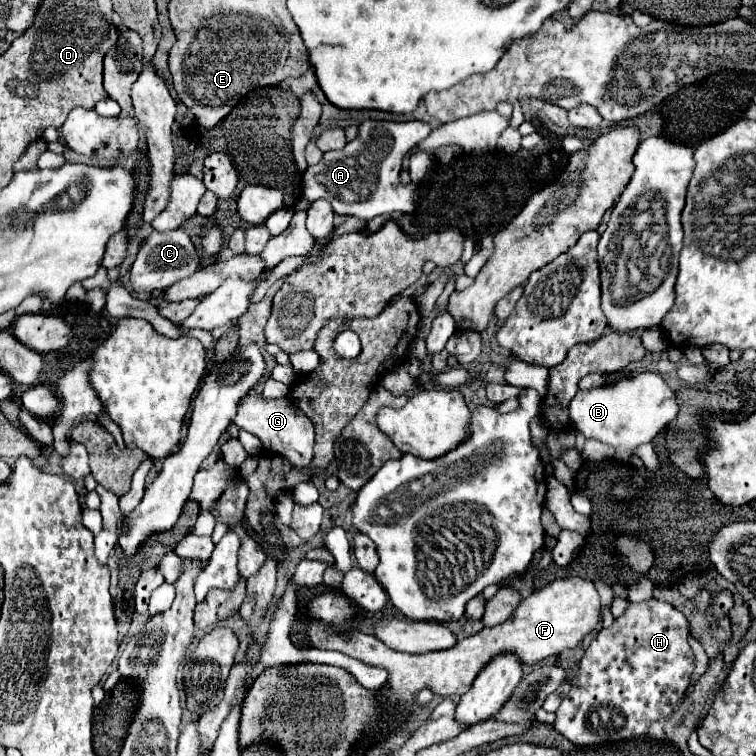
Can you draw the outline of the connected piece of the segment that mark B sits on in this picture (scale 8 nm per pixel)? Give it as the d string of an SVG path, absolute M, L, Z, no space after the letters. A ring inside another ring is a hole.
M641 373L633 379L621 379L605 387L579 391L569 407L569 423L587 439L597 439L615 449L615 459L629 463L633 451L649 443L677 415L675 393L659 373Z

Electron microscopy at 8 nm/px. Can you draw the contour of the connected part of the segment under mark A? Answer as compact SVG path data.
M363 121L355 141L347 143L341 151L325 153L319 165L307 167L303 175L305 199L327 199L335 213L353 215L365 221L393 211L413 211L417 187L401 185L399 171L409 149L423 141L429 133L431 127L425 121Z

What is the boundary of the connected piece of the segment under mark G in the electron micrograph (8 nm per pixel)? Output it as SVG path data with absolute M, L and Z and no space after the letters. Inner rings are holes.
M251 393L249 397L245 397L245 401L241 401L241 409L237 417L233 419L233 423L239 429L249 429L249 433L261 439L265 449L285 457L295 469L307 471L313 465L315 427L311 419L305 413L301 413L301 409L293 405L289 399L285 397L283 399L263 399L261 395Z

